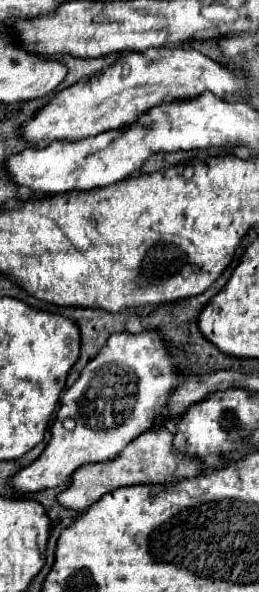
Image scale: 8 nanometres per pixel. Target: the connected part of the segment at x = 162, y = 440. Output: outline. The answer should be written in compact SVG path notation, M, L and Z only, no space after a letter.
M163 427L159 431L141 433L111 461L101 461L101 463L79 467L73 473L71 485L59 493L57 501L75 511L83 511L113 489L127 487L127 485L143 485L143 483L171 483L173 479L193 477L197 473L199 473L199 465L195 465L195 461L187 461L187 457L179 457L179 453L175 453L173 433Z

